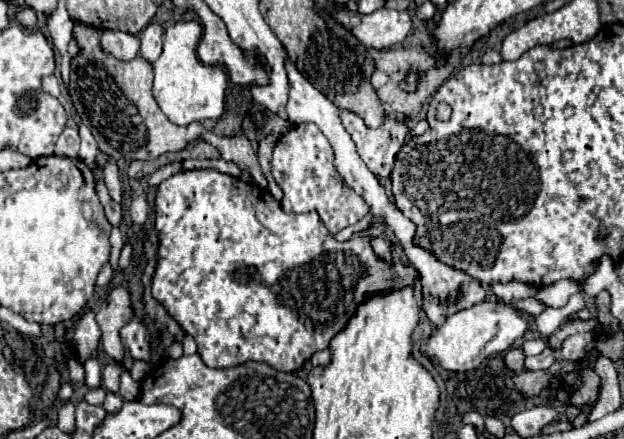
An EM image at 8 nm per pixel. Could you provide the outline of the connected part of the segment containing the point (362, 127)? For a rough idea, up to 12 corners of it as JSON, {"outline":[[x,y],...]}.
{"outline":[[342,110],[342,124],[376,176],[388,178],[408,134],[406,122],[368,128]]}

